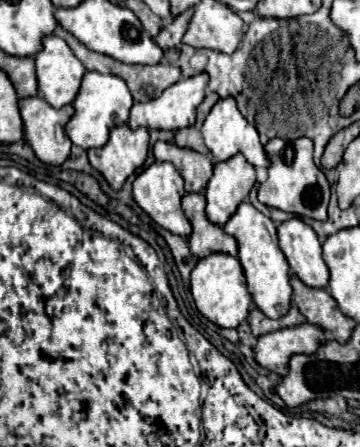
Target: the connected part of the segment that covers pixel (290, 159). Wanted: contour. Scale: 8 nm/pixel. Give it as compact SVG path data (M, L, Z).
M276 137L266 143L266 153L270 159L270 167L268 167L268 179L258 189L260 203L294 213L298 217L324 221L330 199L330 185L324 173L312 161L312 153L314 153L312 141L308 137L300 137L294 141L284 141Z

